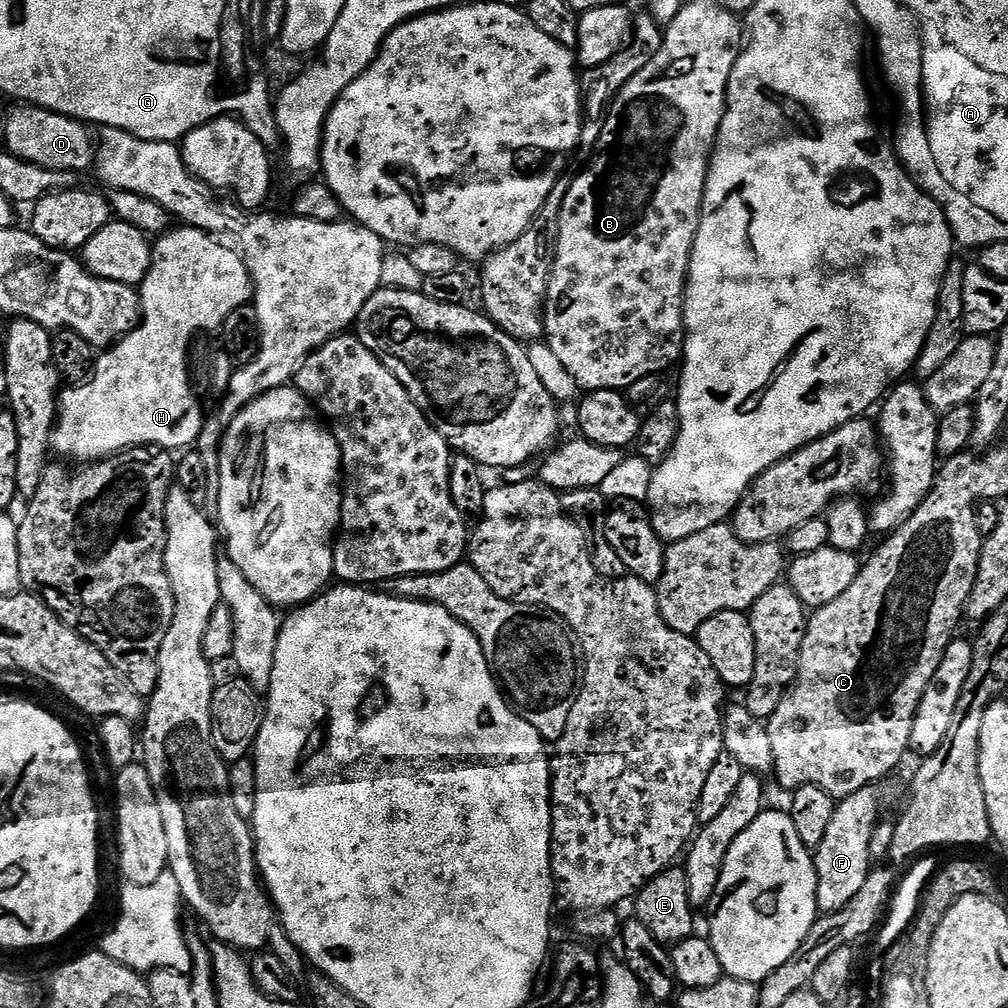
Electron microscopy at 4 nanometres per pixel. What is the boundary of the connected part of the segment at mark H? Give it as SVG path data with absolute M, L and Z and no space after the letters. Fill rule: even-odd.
M176 226L163 233L152 244L152 265L146 274L146 278L138 285L138 295L140 297L140 306L138 309L140 316L140 325L133 332L128 332L119 337L107 350L101 351L95 357L91 373L87 380L77 383L75 386L68 386L59 393L58 407L56 409L56 426L52 430L51 451L60 456L69 456L76 462L95 462L103 460L105 456L115 456L116 453L125 451L129 448L138 448L141 446L163 446L168 450L177 450L176 448L187 449L195 445L199 438L200 431L203 429L206 421L206 414L200 409L200 404L196 401L197 393L193 387L193 377L190 375L188 361L189 347L197 339L196 332L212 332L223 325L224 319L234 310L238 310L242 305L249 303L253 299L252 275L248 272L248 267L244 264L244 257L239 251L227 248L224 244L200 244L202 234L197 228L187 226Z

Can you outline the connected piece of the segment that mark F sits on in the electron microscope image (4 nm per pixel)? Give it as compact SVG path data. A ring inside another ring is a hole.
M877 782L858 790L858 794L850 794L845 800L837 803L834 819L826 830L826 838L814 849L816 862L816 907L821 913L838 912L847 906L851 899L862 890L870 873L870 838L876 825L881 823L880 811L888 804L892 792Z

